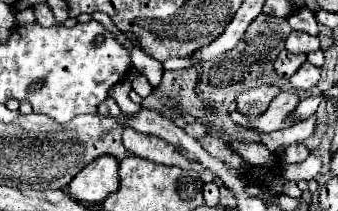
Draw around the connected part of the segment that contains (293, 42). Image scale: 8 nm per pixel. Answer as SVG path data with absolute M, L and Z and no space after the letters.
M291 32L287 42L285 42L285 48L289 52L293 52L293 54L309 54L309 52L319 50L319 38L317 36L309 36L309 34Z

